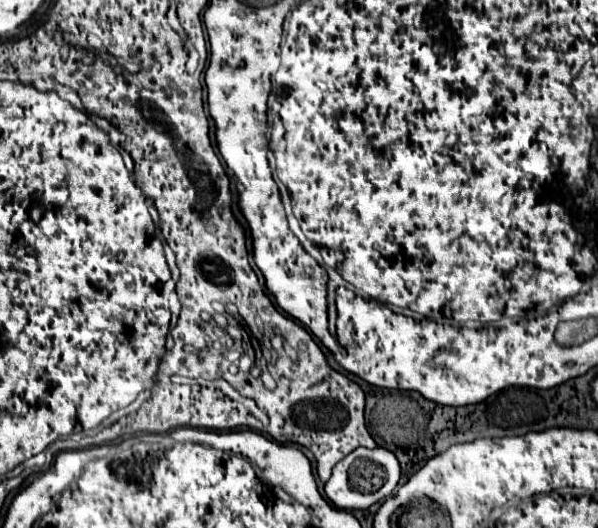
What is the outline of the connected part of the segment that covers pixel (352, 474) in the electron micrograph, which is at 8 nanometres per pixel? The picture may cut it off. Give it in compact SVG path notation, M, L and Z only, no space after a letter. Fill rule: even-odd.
M357 448L335 464L331 478L325 482L325 494L341 510L367 510L369 506L393 496L399 478L401 468L393 452L385 448Z

